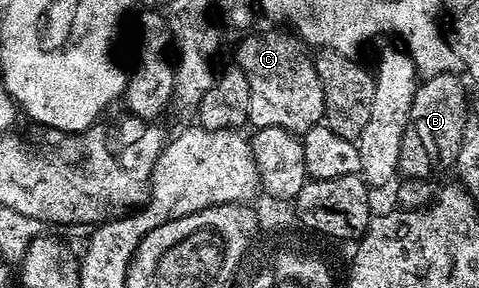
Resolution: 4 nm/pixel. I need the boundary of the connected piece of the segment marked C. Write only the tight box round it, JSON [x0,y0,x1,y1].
[235,31,325,133]

